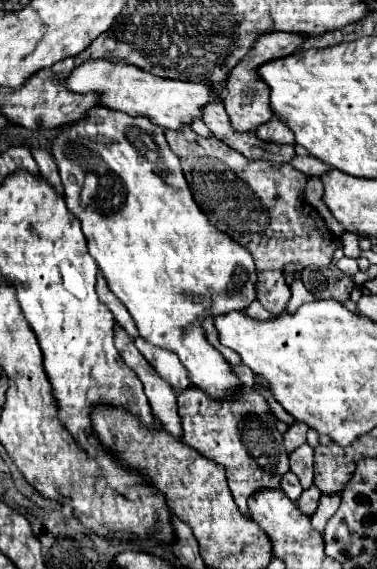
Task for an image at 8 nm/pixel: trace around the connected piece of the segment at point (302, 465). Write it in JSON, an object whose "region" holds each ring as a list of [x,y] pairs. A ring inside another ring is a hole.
{"region":[[[302,445],[290,455],[290,471],[298,475],[304,489],[312,487],[312,477],[314,477],[312,465],[314,465],[314,451],[310,445]]]}

